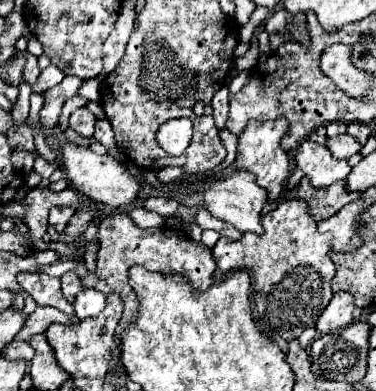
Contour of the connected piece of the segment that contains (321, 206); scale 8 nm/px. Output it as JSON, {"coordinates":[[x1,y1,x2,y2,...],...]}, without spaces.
{"coordinates":[[302,178,302,182,294,190,294,198,304,200,308,204,308,208,310,208,312,218,316,222,320,222,320,220,326,220,326,218,334,216,348,202,360,198,360,192,356,192,356,194,344,194,344,184,342,182,336,182,336,184,328,186,326,190,316,190,308,182,308,178]]}

